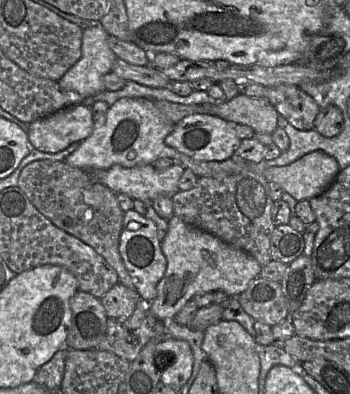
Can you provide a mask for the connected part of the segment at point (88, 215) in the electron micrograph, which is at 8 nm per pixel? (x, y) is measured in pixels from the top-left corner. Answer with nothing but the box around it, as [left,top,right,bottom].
[17,160,137,293]

